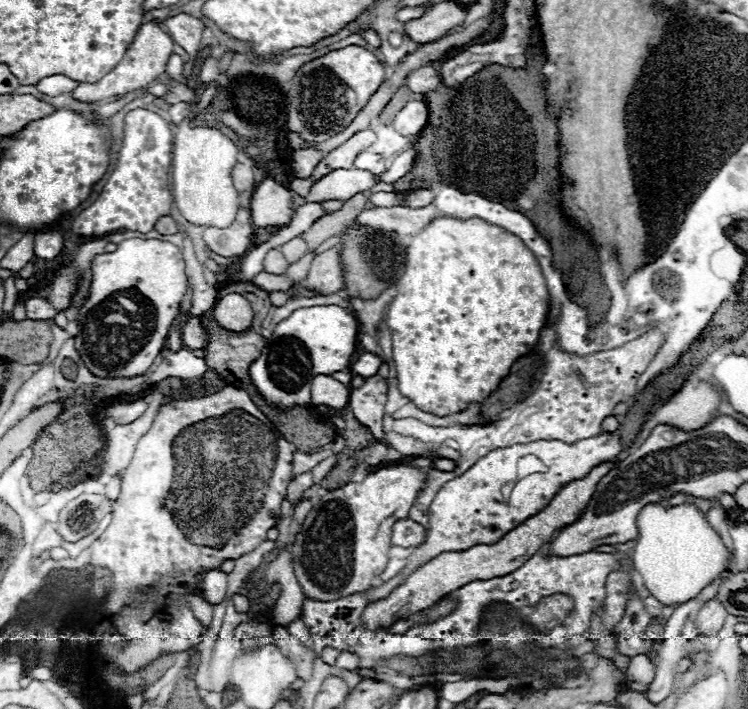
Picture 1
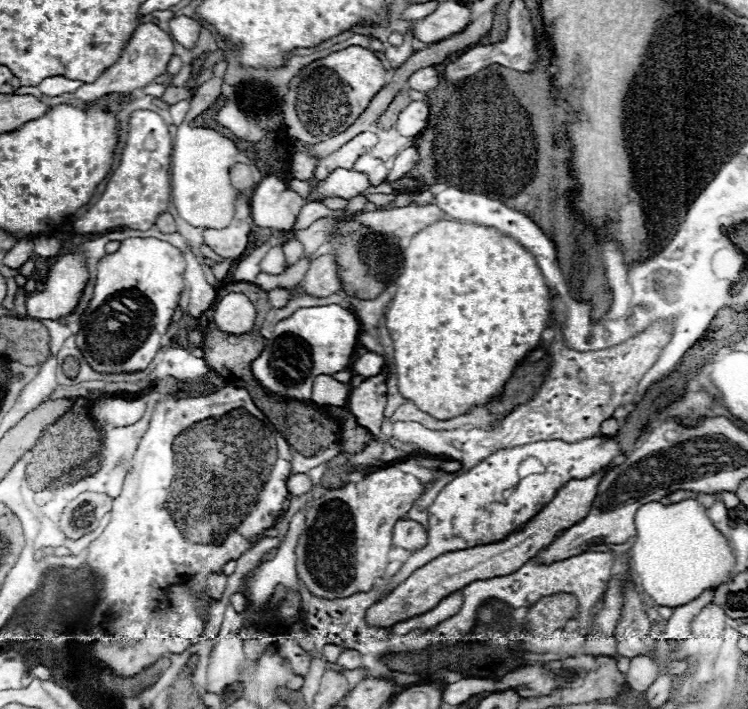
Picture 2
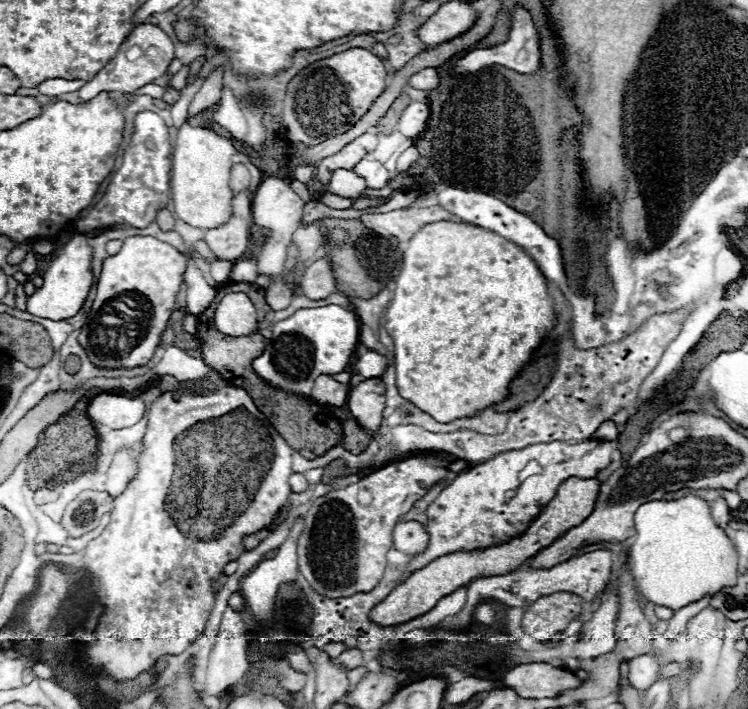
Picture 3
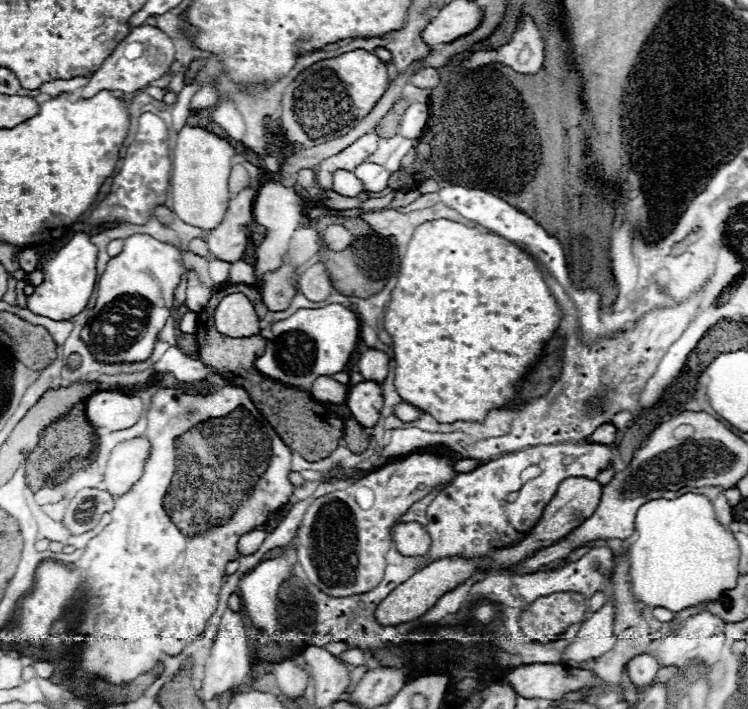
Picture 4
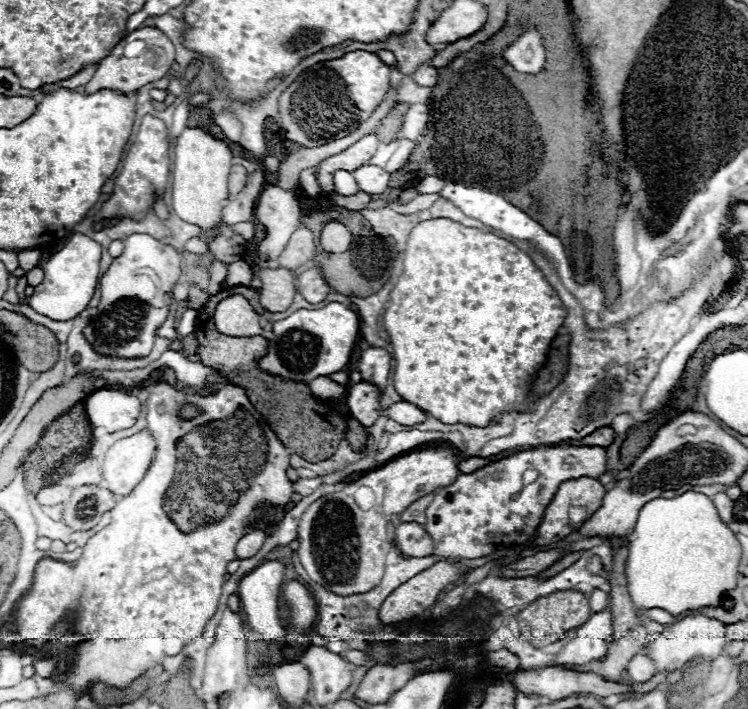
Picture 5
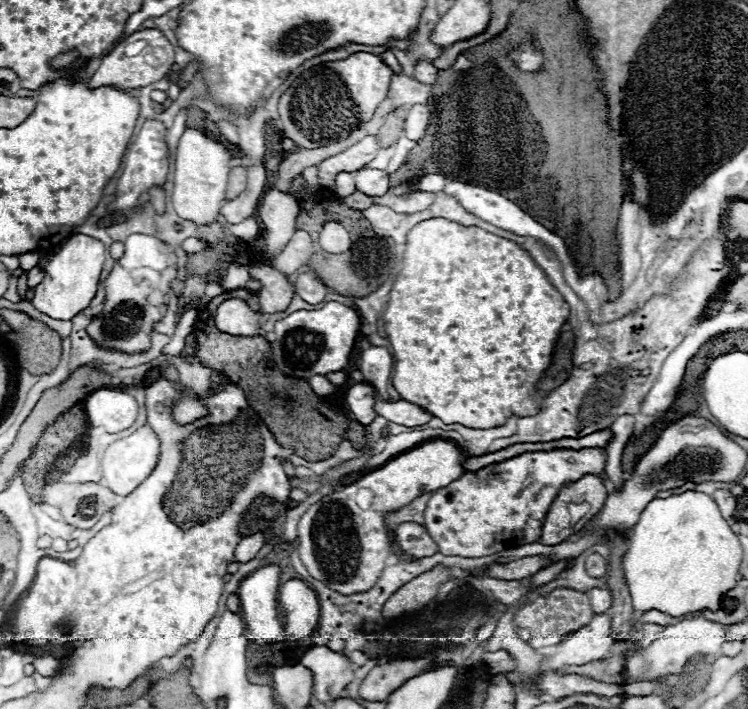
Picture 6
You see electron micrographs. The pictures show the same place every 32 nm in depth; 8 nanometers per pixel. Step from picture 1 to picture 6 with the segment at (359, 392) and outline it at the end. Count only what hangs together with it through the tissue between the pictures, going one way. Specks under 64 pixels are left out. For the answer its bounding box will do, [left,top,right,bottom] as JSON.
[346,384,378,426]

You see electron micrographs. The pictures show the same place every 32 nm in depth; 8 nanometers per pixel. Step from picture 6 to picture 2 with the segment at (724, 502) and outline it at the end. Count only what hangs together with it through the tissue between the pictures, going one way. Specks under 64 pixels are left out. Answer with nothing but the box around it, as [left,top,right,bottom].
[708,500,730,542]

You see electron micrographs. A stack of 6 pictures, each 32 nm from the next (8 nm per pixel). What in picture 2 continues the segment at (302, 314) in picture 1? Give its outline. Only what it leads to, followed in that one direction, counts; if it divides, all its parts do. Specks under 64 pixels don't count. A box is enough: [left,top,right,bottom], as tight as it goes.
[252,304,358,402]

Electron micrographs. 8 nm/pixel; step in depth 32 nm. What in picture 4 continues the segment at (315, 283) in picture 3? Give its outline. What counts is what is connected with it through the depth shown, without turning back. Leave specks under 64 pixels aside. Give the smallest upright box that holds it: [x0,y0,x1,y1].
[296,262,334,302]

